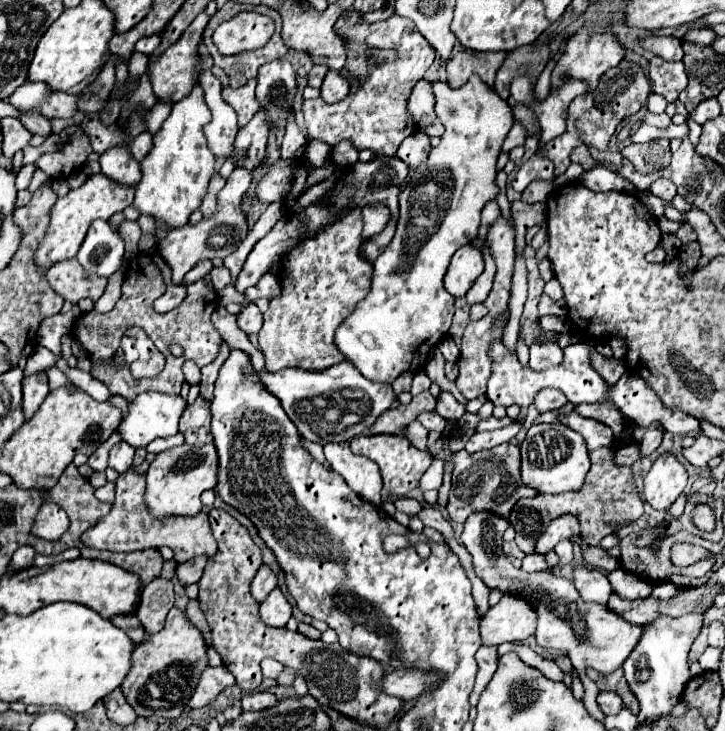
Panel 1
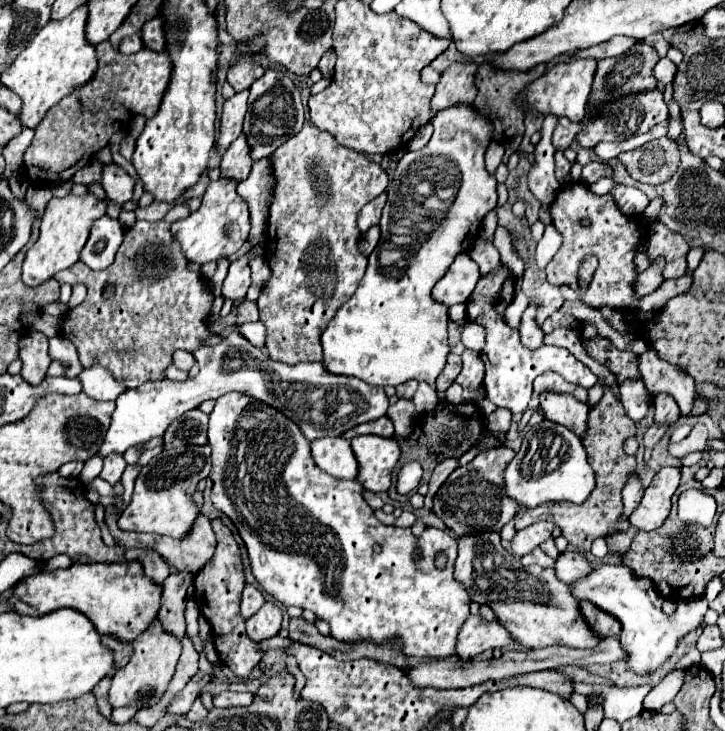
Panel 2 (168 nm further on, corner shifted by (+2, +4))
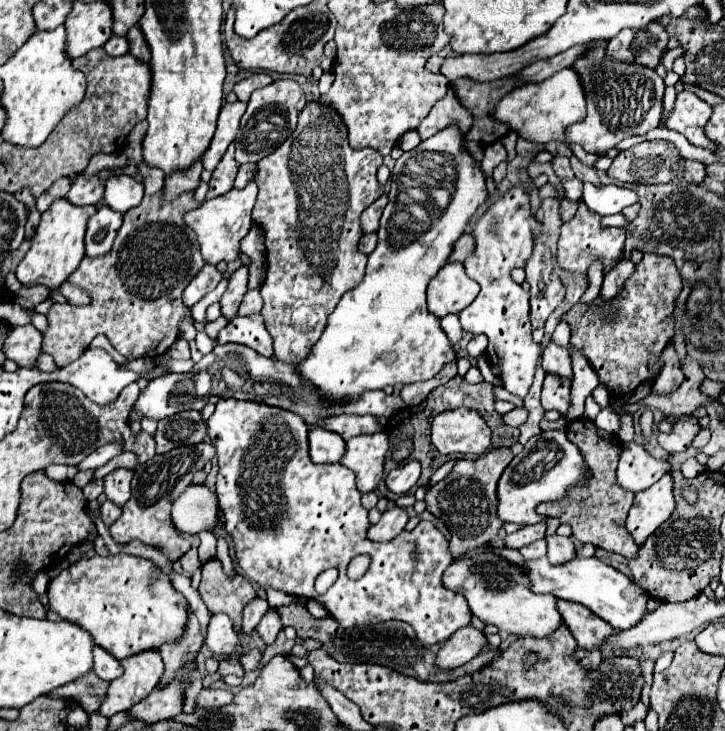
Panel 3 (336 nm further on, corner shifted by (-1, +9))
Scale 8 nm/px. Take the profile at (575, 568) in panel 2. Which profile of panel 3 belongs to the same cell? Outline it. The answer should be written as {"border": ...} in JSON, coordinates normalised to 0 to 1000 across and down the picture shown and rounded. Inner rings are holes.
{"border":[[[754,732],[754,762],[763,773],[788,767],[793,762],[793,748],[785,735],[771,735],[771,732]]]}

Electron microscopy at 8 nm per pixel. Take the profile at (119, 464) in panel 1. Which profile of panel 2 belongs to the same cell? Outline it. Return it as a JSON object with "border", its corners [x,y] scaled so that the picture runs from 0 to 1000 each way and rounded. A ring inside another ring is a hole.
{"border":[[[152,621],[149,627],[143,627],[143,640],[138,646],[138,654],[149,657],[157,665],[160,659],[166,659],[166,651],[168,651],[171,640],[174,640],[171,624],[168,621]]]}

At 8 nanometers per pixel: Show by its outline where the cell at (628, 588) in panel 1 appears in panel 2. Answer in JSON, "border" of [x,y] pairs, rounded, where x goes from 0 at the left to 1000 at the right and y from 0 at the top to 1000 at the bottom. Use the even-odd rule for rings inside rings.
{"border":[[[830,772],[828,777],[819,777],[819,782],[811,791],[797,793],[789,802],[789,813],[797,821],[814,821],[833,837],[850,843],[858,854],[858,867],[855,867],[855,881],[861,884],[863,908],[869,917],[874,917],[880,925],[899,922],[908,917],[924,897],[930,895],[932,884],[938,876],[960,862],[971,840],[977,834],[977,821],[974,818],[952,818],[949,824],[935,824],[935,832],[930,840],[916,840],[913,834],[913,815],[902,804],[902,796],[897,791],[883,791],[872,785],[861,772]]]}

